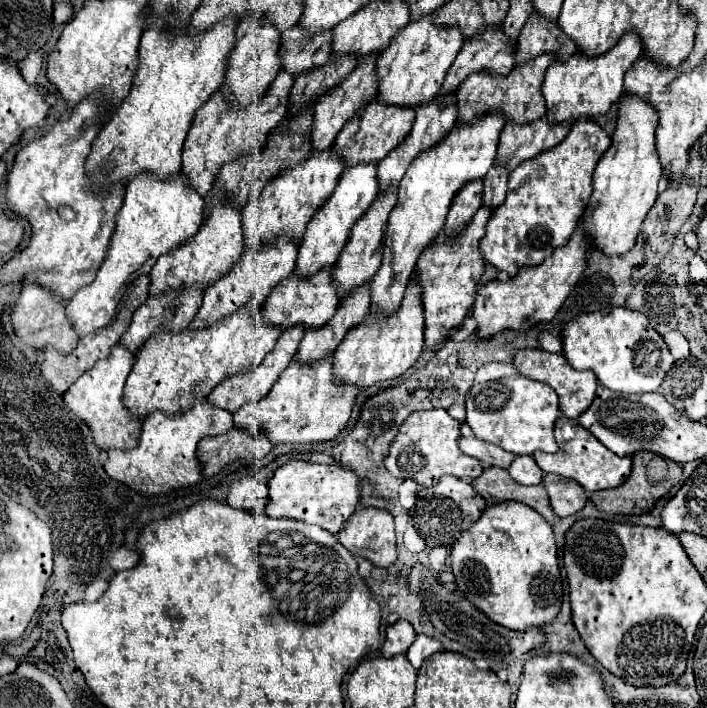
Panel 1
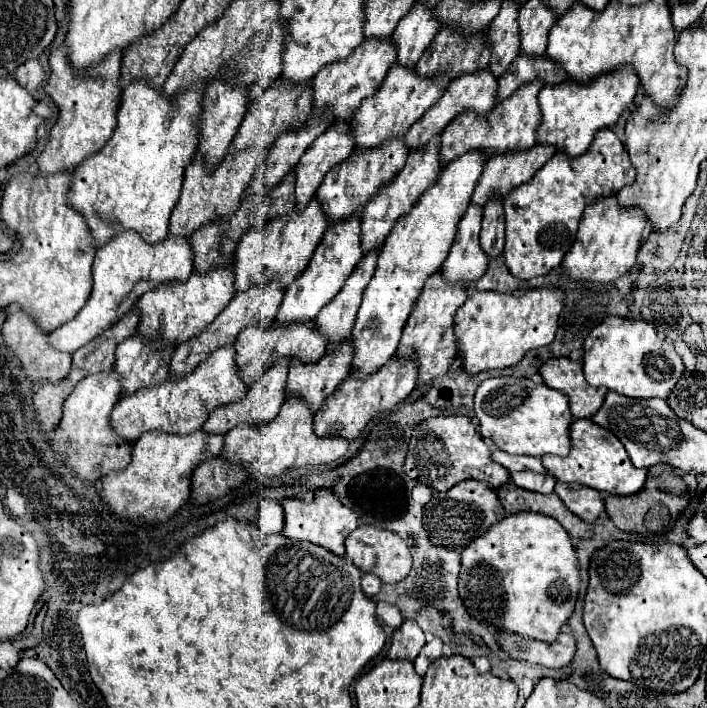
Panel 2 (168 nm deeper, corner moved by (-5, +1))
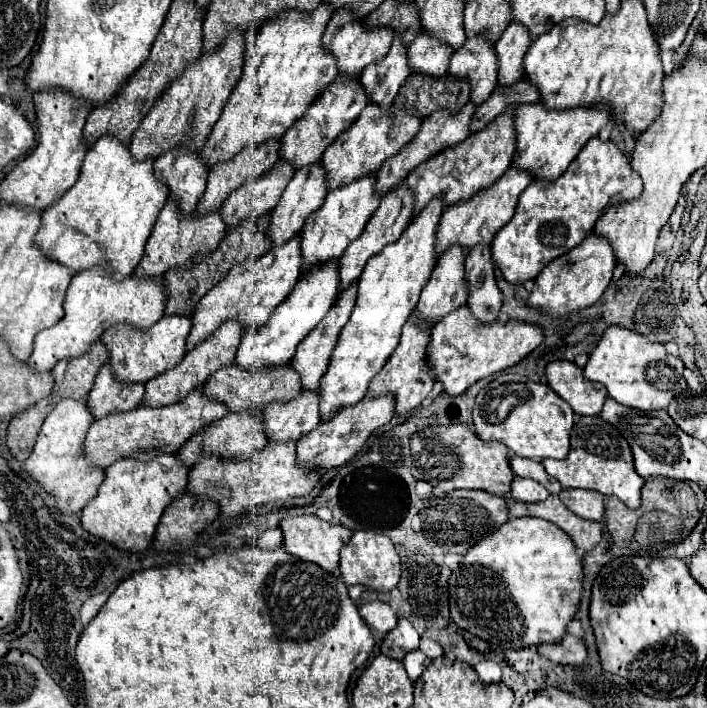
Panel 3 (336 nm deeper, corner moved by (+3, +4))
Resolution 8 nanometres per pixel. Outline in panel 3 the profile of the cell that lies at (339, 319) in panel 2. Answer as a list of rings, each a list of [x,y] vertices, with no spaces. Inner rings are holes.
[[[352,282],[348,288],[344,288],[340,294],[338,294],[338,300],[336,304],[330,308],[330,312],[320,320],[320,324],[306,336],[306,340],[302,340],[296,348],[296,356],[292,360],[292,366],[296,368],[296,372],[300,374],[302,378],[302,388],[308,388],[308,390],[314,390],[318,388],[320,384],[320,378],[326,374],[328,370],[328,364],[330,364],[330,358],[332,358],[332,352],[336,348],[336,342],[338,342],[338,336],[340,336],[340,330],[346,326],[348,318],[350,318],[350,312],[354,308],[354,302],[356,302],[356,282]]]

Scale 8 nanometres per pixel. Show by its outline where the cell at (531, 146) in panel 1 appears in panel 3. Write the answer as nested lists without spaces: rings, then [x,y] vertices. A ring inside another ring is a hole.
[[[510,166],[502,178],[496,180],[496,184],[492,184],[490,188],[484,188],[480,192],[476,192],[474,196],[470,196],[464,202],[452,204],[444,210],[440,226],[438,226],[438,242],[436,242],[436,252],[442,254],[448,246],[452,244],[460,244],[464,248],[472,248],[478,242],[486,242],[490,244],[494,234],[512,218],[516,202],[520,192],[532,182],[532,174],[528,170],[520,170],[518,166]]]

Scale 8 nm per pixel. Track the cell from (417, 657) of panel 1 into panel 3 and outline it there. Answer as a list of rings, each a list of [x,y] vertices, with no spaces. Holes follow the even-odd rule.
[[[414,650],[414,652],[408,652],[402,662],[406,666],[406,672],[408,672],[410,680],[416,680],[426,670],[426,666],[430,664],[430,658],[422,650]]]

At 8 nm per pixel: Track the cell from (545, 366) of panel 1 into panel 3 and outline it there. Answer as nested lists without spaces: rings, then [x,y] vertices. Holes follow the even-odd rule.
[[[568,360],[550,362],[546,366],[546,380],[548,386],[580,416],[596,416],[608,396],[604,384],[586,380],[582,368]]]

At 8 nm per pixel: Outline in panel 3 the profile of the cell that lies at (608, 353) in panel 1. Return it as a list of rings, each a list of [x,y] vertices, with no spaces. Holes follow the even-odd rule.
[[[610,326],[610,328],[606,328],[606,332],[602,334],[602,338],[594,346],[594,350],[590,352],[590,358],[588,358],[586,366],[584,366],[584,378],[604,384],[606,390],[608,390],[608,394],[616,402],[620,402],[624,406],[638,408],[638,410],[654,410],[654,408],[666,408],[670,404],[670,400],[676,396],[676,392],[680,392],[680,390],[686,388],[682,370],[684,370],[682,360],[676,358],[676,356],[672,356],[664,348],[664,344],[660,344],[660,342],[650,344],[650,340],[646,336],[642,336],[642,334],[638,334],[638,332],[630,330],[630,328]]]

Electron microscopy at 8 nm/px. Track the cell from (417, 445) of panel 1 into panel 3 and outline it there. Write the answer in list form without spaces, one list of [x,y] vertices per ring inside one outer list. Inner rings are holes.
[[[448,424],[448,426],[426,426],[412,436],[412,476],[416,480],[430,482],[432,486],[450,492],[456,488],[476,488],[486,490],[490,494],[508,496],[510,494],[510,480],[514,472],[508,464],[508,448],[498,442],[482,442],[474,432],[468,430],[468,424]]]

